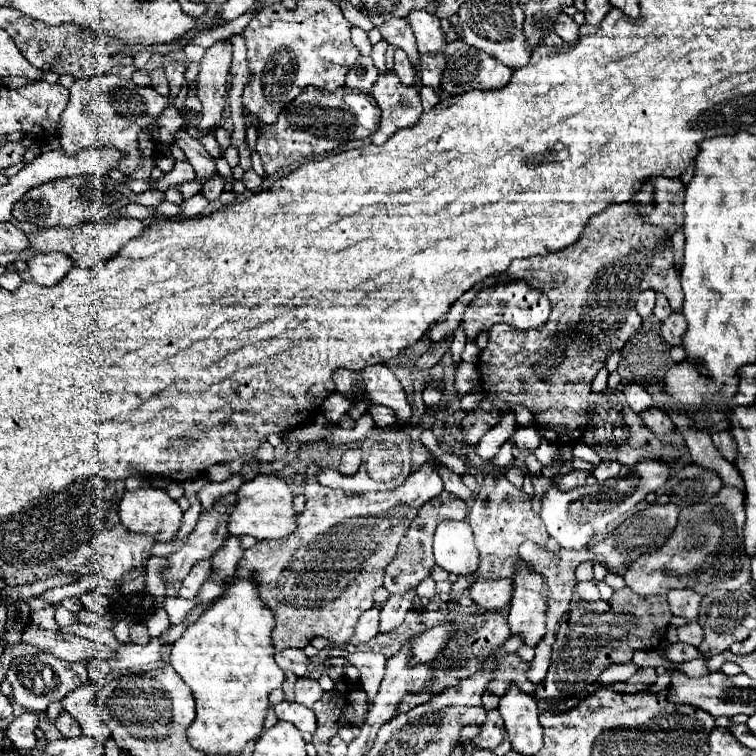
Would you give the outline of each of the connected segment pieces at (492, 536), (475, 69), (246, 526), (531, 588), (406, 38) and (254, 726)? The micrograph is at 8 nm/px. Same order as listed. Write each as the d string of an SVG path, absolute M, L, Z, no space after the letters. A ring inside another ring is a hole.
M492 469L492 473L484 477L482 485L478 487L468 511L466 523L474 531L474 543L480 553L480 565L476 575L458 577L458 581L452 583L452 589L450 589L452 595L460 595L466 587L482 579L510 577L510 573L514 573L514 561L520 559L518 547L524 541L534 541L538 547L546 547L548 543L546 527L542 525L542 519L532 511L530 497L526 497L524 491L516 489L498 469Z
M460 47L448 57L440 87L448 95L462 95L470 89L502 89L512 77L512 69L474 47Z
M260 473L238 489L238 501L230 511L228 529L232 535L252 535L260 539L282 539L296 529L296 511L292 507L290 485L274 473Z
M524 563L512 577L514 599L510 603L508 627L524 645L536 647L546 633L546 581L542 575L528 571Z
M392 19L388 23L382 23L378 27L380 35L384 41L388 41L390 45L394 47L400 47L408 53L410 61L414 63L416 67L416 75L418 75L418 81L420 81L420 67L418 67L418 49L416 49L416 39L414 39L414 33L408 25L406 19Z
M228 536L222 549L212 557L212 579L220 581L224 585L224 593L210 603L210 607L192 623L186 627L182 637L172 643L170 651L170 665L178 671L182 681L192 689L196 699L196 719L188 727L188 741L194 749L202 749L206 755L218 755L218 753L232 753L244 749L244 745L258 737L264 729L264 717L266 709L270 705L268 695L272 689L282 685L284 671L274 661L274 615L264 605L262 597L258 595L258 581L256 577L236 577L238 561L242 559L244 547L240 539Z

